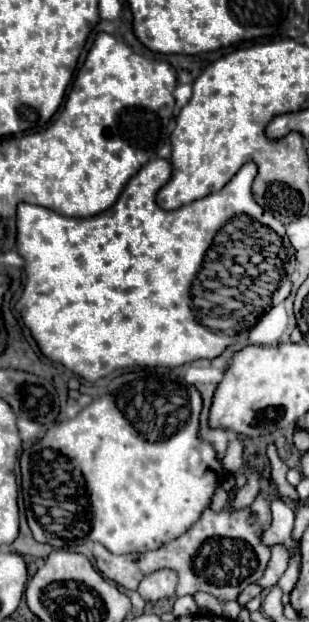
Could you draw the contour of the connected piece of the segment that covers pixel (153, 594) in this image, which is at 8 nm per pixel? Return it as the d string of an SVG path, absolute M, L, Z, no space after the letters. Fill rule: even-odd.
M162 568L162 570L146 574L138 586L138 592L142 598L146 598L150 602L158 602L158 600L174 596L176 582L178 582L176 572Z

